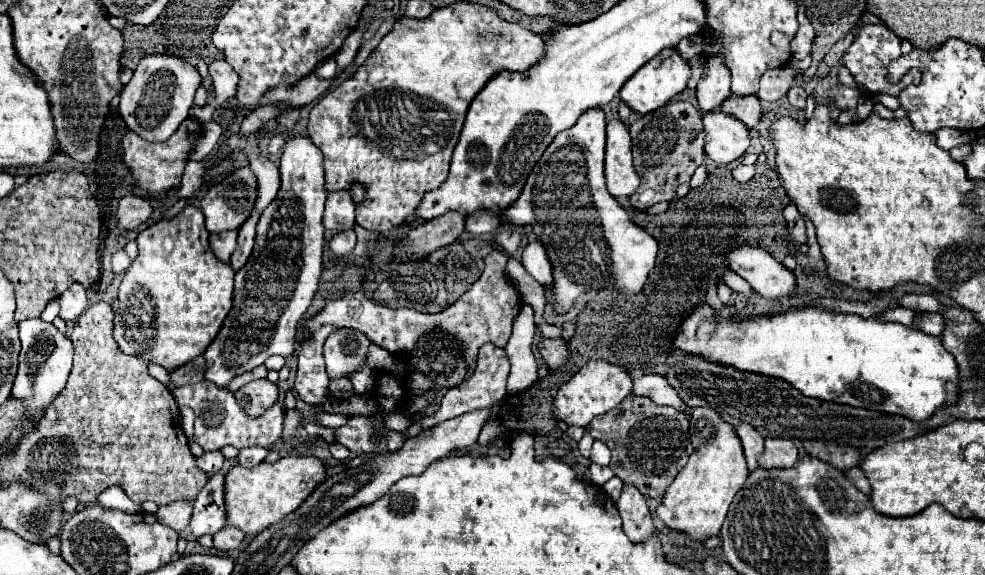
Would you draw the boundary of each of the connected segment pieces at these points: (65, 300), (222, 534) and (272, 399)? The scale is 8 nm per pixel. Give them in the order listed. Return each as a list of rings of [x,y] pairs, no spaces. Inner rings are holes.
[[[72,283],[68,291],[60,295],[60,317],[64,321],[74,321],[86,309],[86,289],[80,283]]]
[[[224,527],[214,535],[214,547],[218,551],[230,551],[236,549],[244,539],[242,531],[236,531],[236,527]]]
[[[254,379],[248,385],[240,387],[234,395],[248,415],[262,415],[264,409],[276,403],[278,387],[268,379]]]

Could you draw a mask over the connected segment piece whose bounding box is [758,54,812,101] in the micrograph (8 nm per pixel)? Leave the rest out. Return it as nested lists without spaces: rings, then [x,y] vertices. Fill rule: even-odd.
[[[811,54],[804,61],[792,61],[792,69],[790,67],[776,67],[764,73],[764,77],[760,79],[760,91],[758,97],[764,101],[778,101],[780,97],[786,95],[786,91],[792,87],[794,83],[794,75],[806,71],[811,65]]]

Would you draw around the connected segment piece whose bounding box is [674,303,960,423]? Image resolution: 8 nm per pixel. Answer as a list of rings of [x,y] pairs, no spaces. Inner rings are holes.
[[[706,303],[700,305],[680,329],[674,347],[700,355],[708,361],[738,367],[760,375],[770,375],[792,383],[798,391],[808,397],[820,397],[824,401],[844,403],[852,407],[864,407],[884,411],[890,415],[902,415],[914,423],[924,423],[944,403],[956,405],[960,395],[960,371],[954,355],[950,355],[938,337],[926,335],[924,331],[904,327],[900,323],[880,323],[876,319],[864,319],[850,313],[830,313],[820,309],[792,309],[776,315],[760,315],[732,323],[728,319],[718,321],[714,309]]]

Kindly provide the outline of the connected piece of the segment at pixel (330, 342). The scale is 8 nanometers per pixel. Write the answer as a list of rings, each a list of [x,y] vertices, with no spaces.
[[[338,329],[324,343],[326,371],[330,379],[350,377],[368,363],[368,347],[372,341],[362,331]]]

